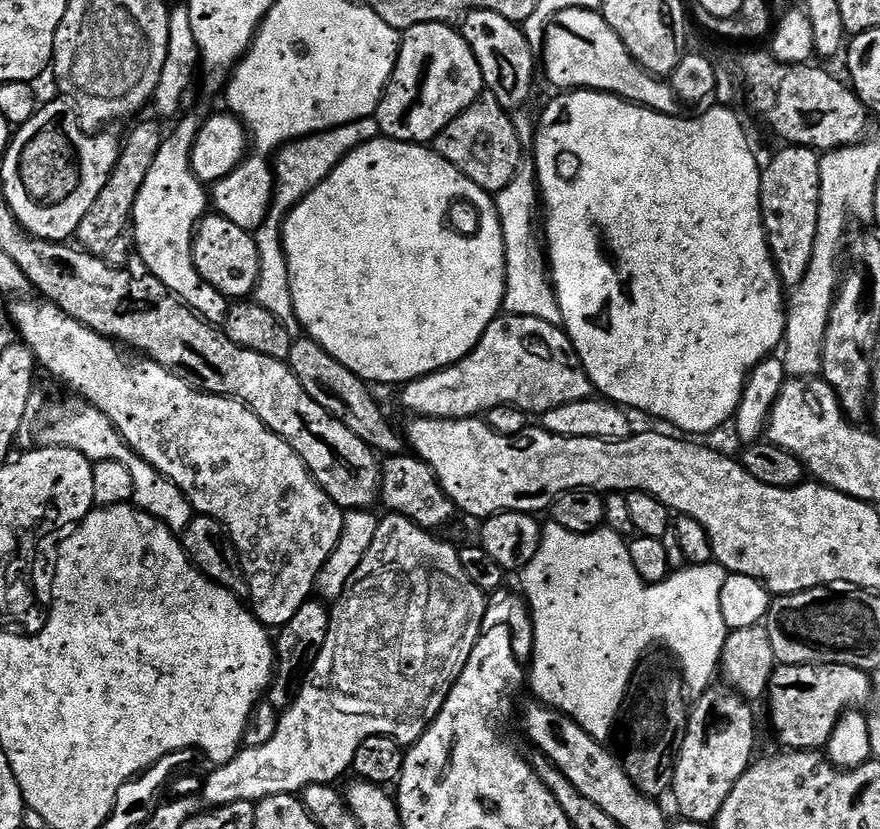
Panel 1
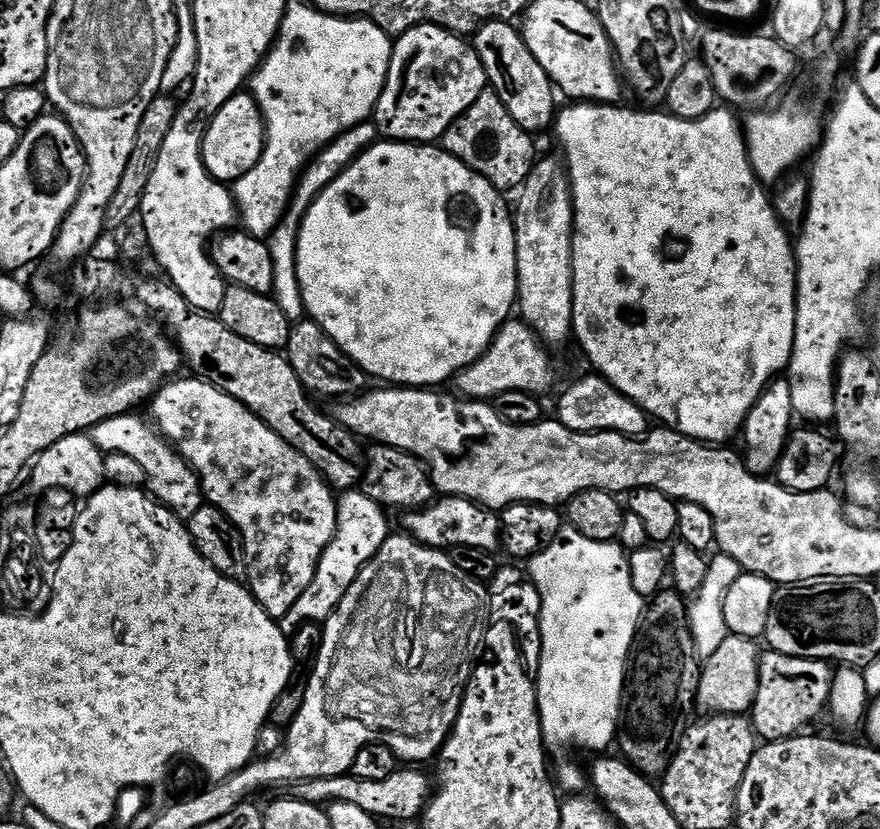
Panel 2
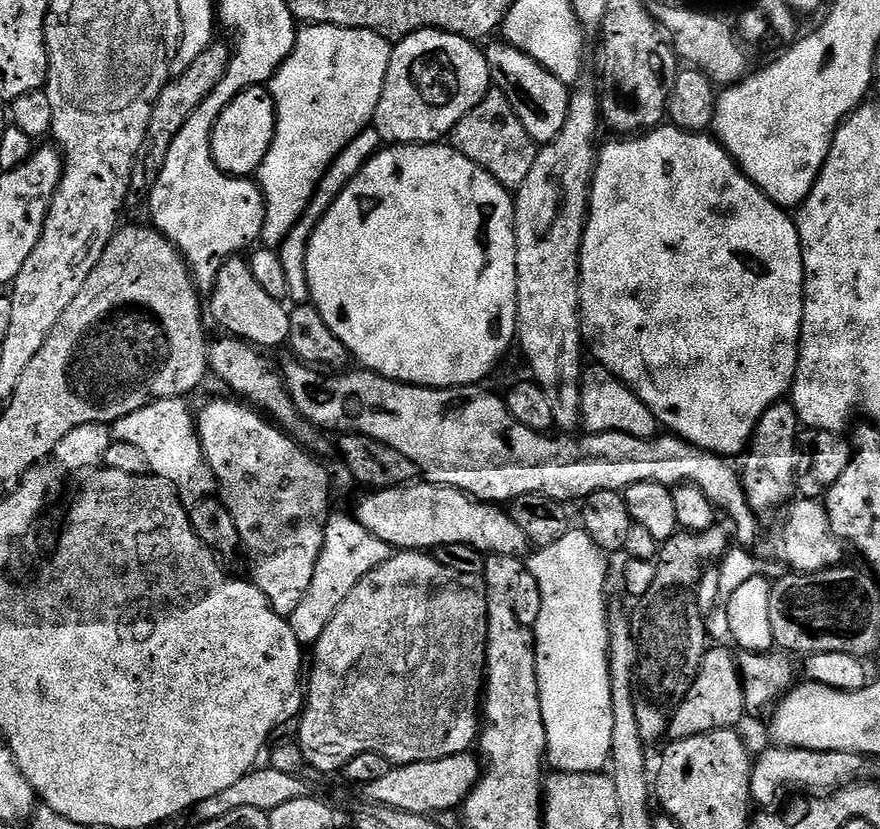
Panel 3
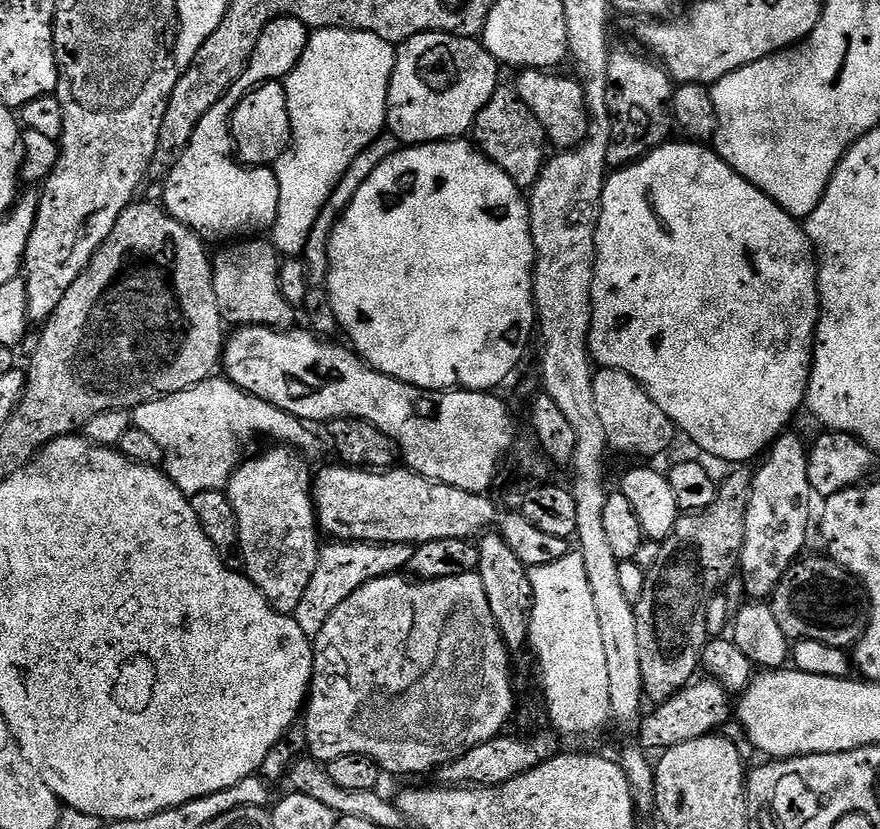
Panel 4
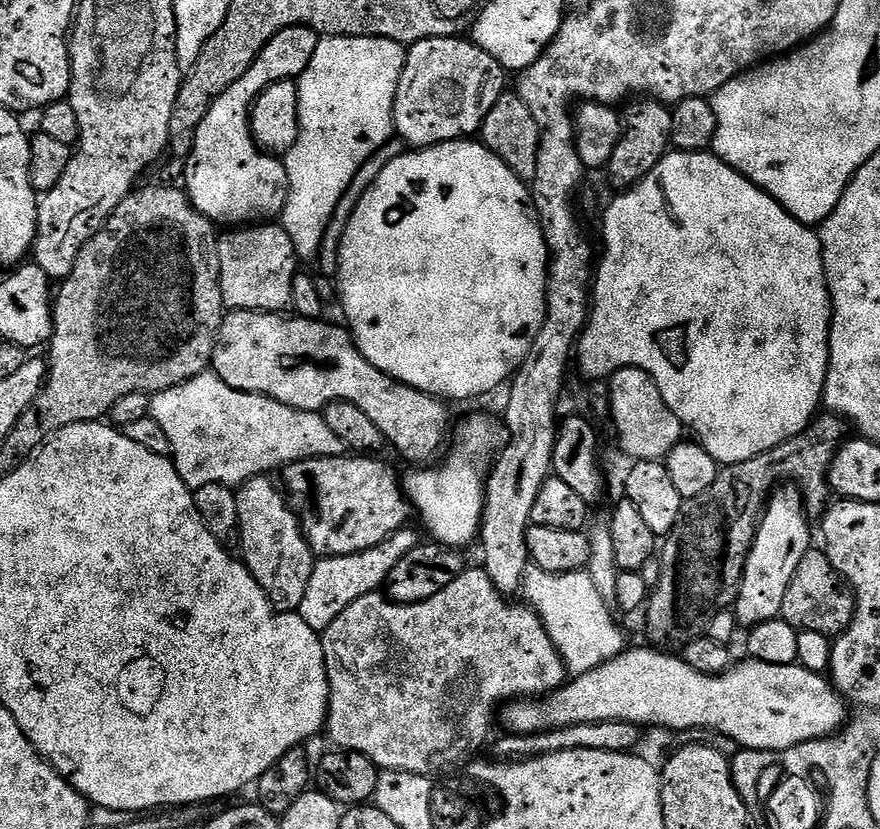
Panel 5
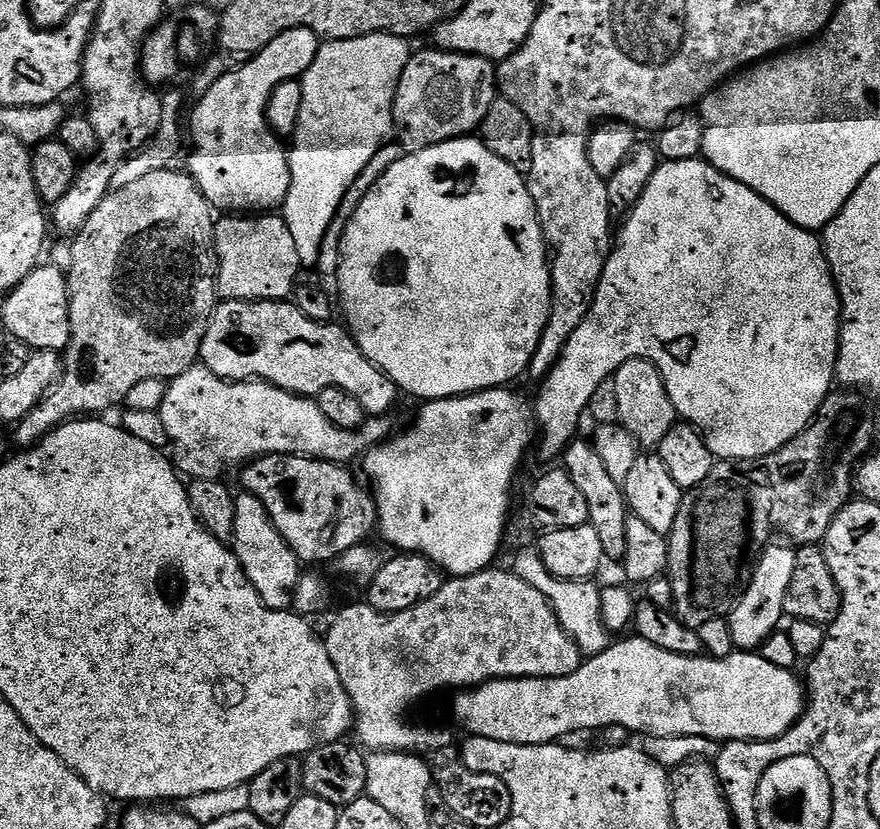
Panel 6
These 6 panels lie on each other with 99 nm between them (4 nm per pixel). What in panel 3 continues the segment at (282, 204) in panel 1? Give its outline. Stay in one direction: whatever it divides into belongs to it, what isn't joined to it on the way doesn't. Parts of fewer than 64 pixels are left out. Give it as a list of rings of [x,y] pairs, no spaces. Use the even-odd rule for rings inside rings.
[[[369,126],[365,128],[362,134],[358,134],[358,138],[354,138],[354,142],[350,142],[350,146],[346,146],[342,150],[342,154],[338,154],[334,158],[334,162],[326,170],[322,182],[318,182],[314,198],[310,198],[310,206],[306,206],[302,218],[295,220],[291,227],[287,229],[288,234],[280,244],[278,251],[282,258],[282,266],[286,269],[286,283],[290,286],[290,297],[293,301],[304,302],[309,299],[307,278],[308,243],[318,226],[318,222],[322,222],[326,210],[330,210],[332,201],[338,198],[338,194],[342,194],[344,187],[360,173],[362,166],[366,166],[366,162],[370,162],[370,158],[374,158],[377,152],[381,151],[381,148],[382,141],[380,135],[376,133],[375,127]]]

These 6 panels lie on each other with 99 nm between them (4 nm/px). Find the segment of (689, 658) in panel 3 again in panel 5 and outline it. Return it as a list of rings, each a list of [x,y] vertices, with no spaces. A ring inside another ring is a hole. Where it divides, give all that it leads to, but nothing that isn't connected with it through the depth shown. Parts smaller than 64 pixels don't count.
[[[835,414],[817,415],[803,432],[774,450],[741,464],[721,467],[710,490],[684,501],[674,530],[663,537],[658,552],[658,586],[651,589],[646,601],[653,645],[668,646],[664,644],[674,643],[679,636],[691,637],[707,629],[717,612],[735,605],[746,558],[756,537],[756,525],[773,489],[791,482],[804,496],[809,517],[819,517],[825,511],[830,497],[828,471],[846,439],[844,428],[845,421]]]

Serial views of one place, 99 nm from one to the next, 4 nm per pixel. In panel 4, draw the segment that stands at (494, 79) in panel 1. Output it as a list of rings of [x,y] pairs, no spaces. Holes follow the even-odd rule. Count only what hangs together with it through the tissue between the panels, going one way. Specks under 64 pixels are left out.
[[[524,70],[514,81],[514,87],[522,102],[530,106],[530,110],[544,127],[544,134],[553,149],[567,150],[577,148],[588,133],[588,111],[584,98],[584,87],[579,79],[568,76],[555,76],[552,70]]]

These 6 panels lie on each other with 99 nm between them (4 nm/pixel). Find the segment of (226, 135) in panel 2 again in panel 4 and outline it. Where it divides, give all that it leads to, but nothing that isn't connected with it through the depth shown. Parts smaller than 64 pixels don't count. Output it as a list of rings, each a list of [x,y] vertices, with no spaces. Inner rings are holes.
[[[268,81],[248,92],[232,112],[231,126],[234,150],[241,163],[248,167],[269,167],[277,163],[287,153],[294,138],[283,83]]]

